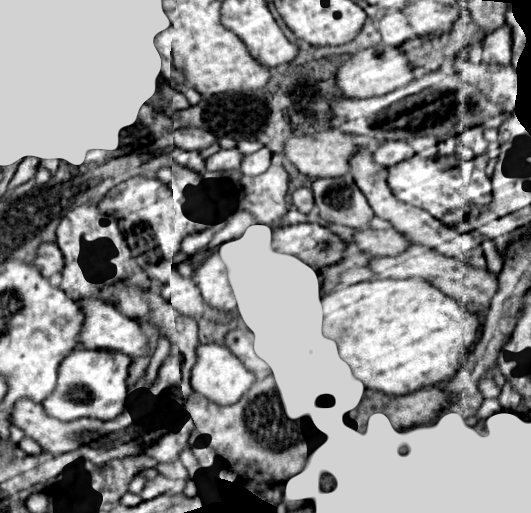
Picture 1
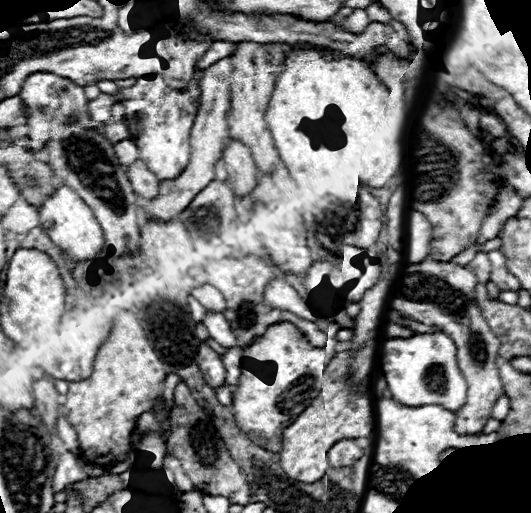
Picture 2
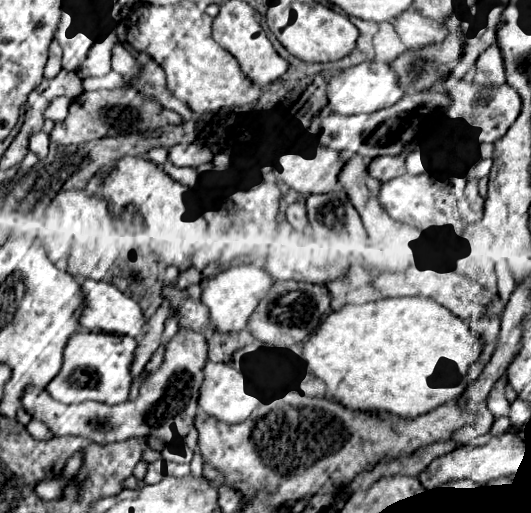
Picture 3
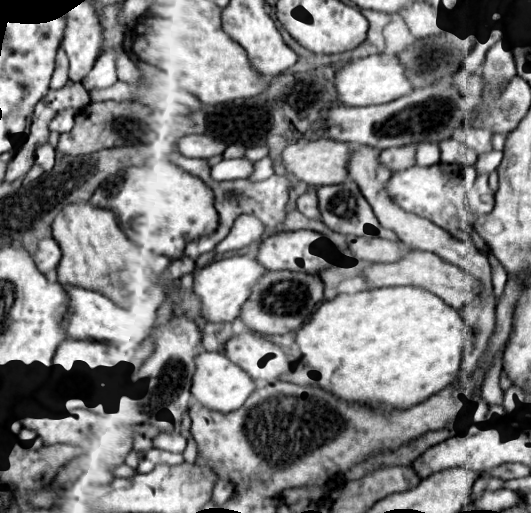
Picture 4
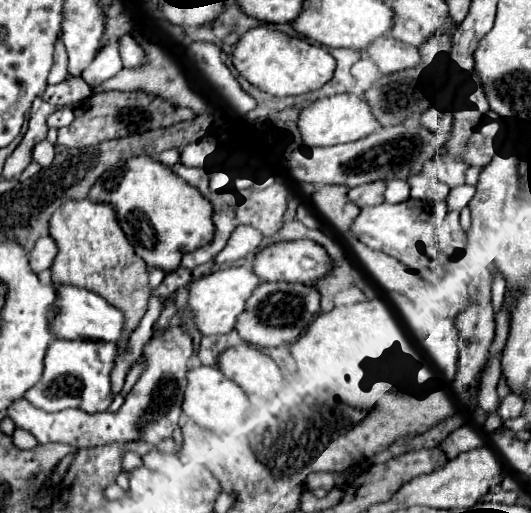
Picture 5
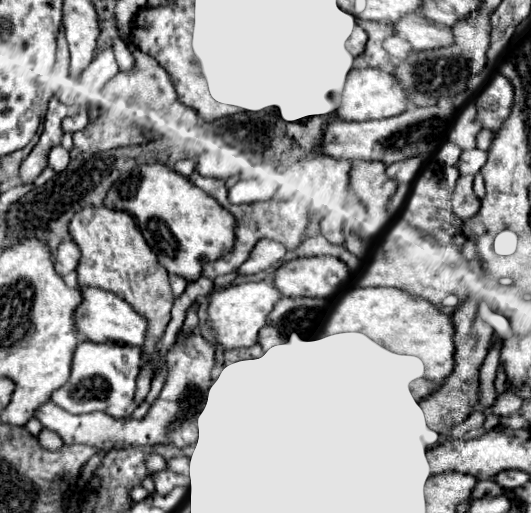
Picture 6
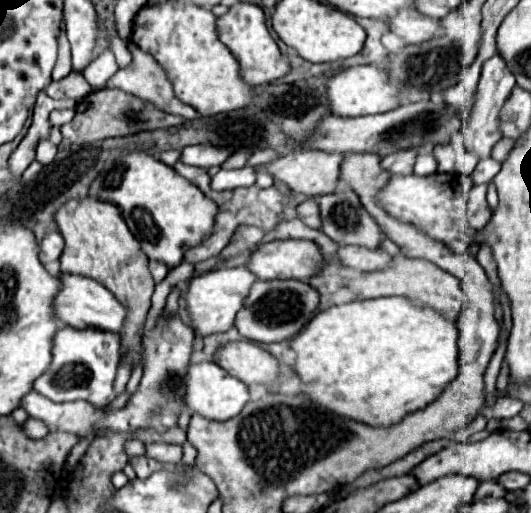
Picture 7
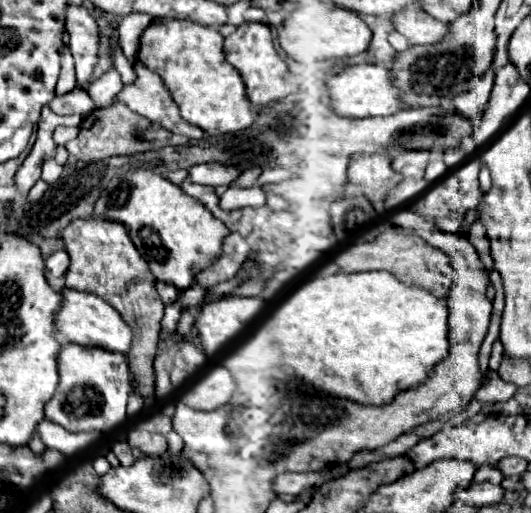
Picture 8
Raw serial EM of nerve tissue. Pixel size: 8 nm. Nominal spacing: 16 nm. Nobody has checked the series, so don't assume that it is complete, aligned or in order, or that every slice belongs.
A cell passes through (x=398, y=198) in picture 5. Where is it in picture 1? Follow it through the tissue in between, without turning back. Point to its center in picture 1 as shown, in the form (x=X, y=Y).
(x=426, y=148)

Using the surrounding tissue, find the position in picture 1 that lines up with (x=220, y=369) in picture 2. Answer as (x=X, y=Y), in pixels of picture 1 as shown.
(x=188, y=146)

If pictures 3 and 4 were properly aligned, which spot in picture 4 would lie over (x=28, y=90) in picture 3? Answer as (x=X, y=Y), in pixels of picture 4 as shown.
(x=34, y=101)

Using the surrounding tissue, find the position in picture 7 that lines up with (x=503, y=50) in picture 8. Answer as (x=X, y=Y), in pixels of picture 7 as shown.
(x=490, y=42)

